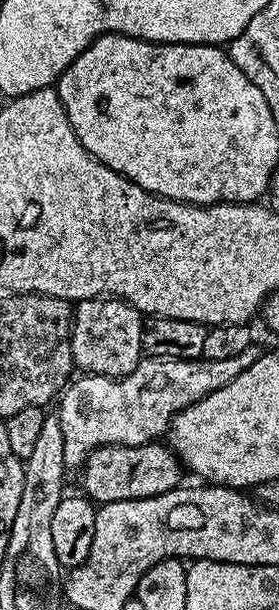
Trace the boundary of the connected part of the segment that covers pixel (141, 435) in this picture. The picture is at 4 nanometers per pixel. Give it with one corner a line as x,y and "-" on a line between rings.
255,347
242,350
242,354
234,354
234,358
218,358
217,360
164,360
160,356
148,356
141,359
140,364
129,376
94,376
80,374
65,387
59,397
58,415
66,438
72,436
88,436
89,449
119,446
121,448
137,448
140,444
153,443
163,437
169,424
182,410
210,394
214,390
222,390
226,382
234,382
246,366
254,366
258,352

